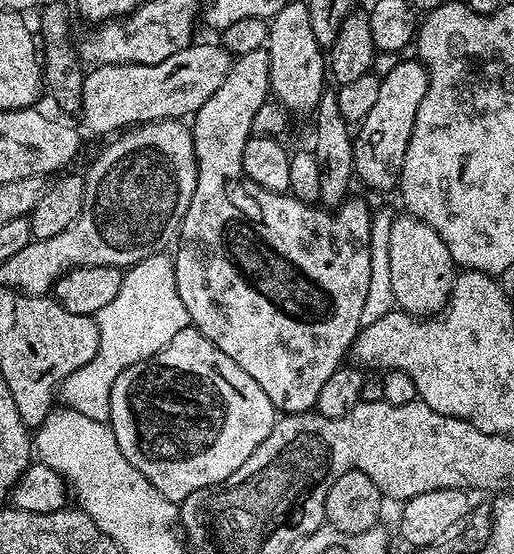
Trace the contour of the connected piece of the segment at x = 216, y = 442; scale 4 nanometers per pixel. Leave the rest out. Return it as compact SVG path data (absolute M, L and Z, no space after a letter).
M191 325L182 329L182 333L174 336L162 350L151 355L146 361L130 365L130 369L126 369L120 374L118 381L114 381L114 389L110 389L108 423L118 441L118 449L122 449L122 457L126 457L126 461L130 461L130 465L134 465L134 469L138 469L138 473L142 473L142 477L146 477L150 485L154 485L154 489L162 493L162 497L177 505L183 503L186 497L190 497L190 493L198 493L198 489L206 489L226 481L226 477L230 477L230 473L234 473L238 465L242 465L242 461L246 461L246 457L250 457L250 453L254 453L254 449L258 449L258 445L262 445L266 437L270 437L270 429L274 429L277 418L276 406L270 401L270 397L266 397L266 393L262 393L258 381L254 381L254 377L250 377L246 369L238 369L238 365L234 365L234 361L230 361L230 357L226 357L226 353L218 349L218 345L211 343L201 331Z

